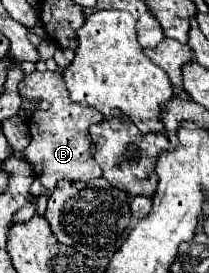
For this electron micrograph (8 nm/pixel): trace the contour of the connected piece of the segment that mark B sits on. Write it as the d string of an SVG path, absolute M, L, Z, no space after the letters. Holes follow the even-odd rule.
M33 71L19 83L21 97L29 99L45 99L49 103L49 109L35 111L29 117L29 131L31 131L31 143L23 151L25 159L35 171L35 177L41 181L41 185L47 191L53 191L57 187L59 179L71 179L71 181L93 181L101 177L101 169L95 163L91 155L91 141L89 141L89 127L99 123L101 117L95 113L95 109L87 109L83 105L75 105L67 97L67 89L63 89L63 77L53 71ZM37 113L49 113L41 117L41 129L39 129L39 117Z

